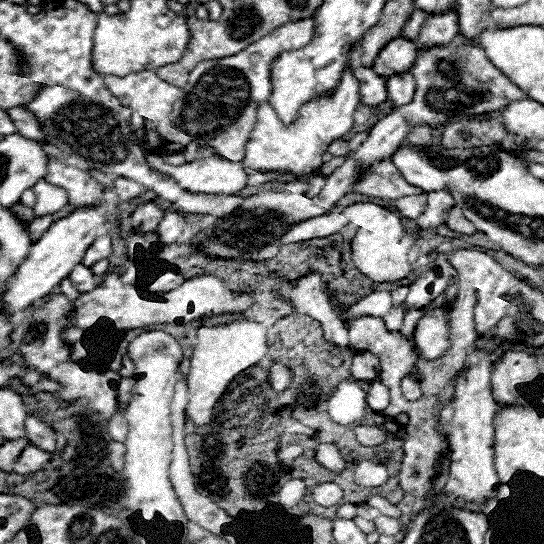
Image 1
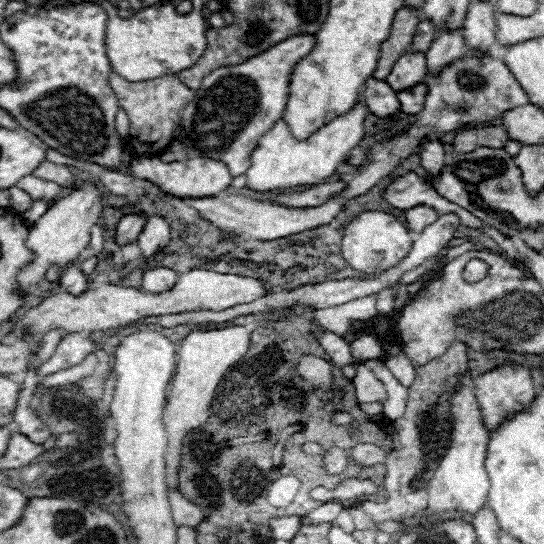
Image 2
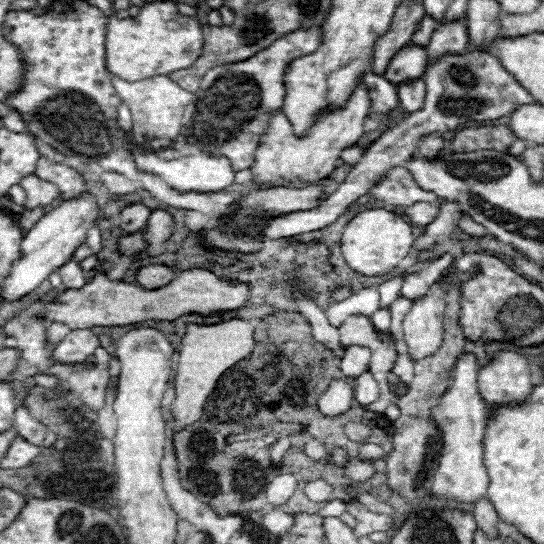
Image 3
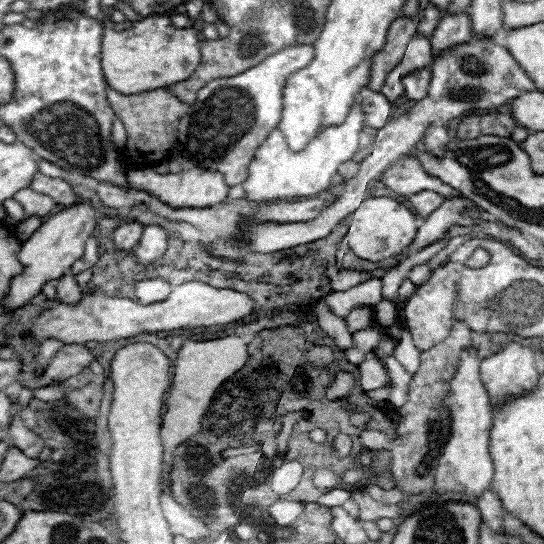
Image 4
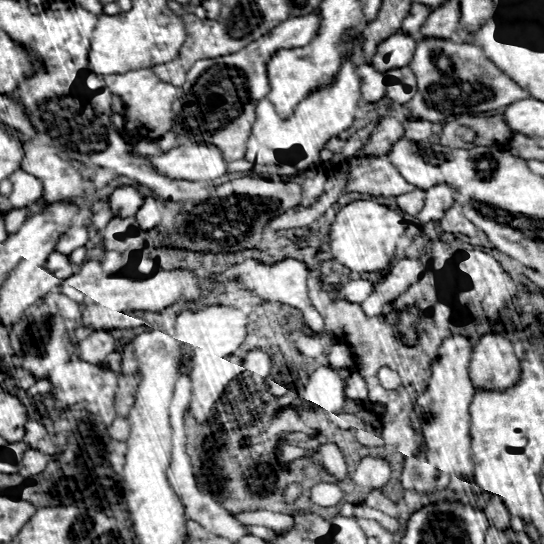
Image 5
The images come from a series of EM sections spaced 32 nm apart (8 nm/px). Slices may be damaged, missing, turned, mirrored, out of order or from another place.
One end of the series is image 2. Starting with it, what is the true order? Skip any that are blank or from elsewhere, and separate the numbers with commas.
2, 4, 3, 1, 5

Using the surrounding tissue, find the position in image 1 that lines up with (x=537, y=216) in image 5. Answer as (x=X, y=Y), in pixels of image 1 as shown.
(x=538, y=217)

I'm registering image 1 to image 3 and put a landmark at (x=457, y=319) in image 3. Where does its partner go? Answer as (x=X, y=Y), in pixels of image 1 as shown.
(x=468, y=324)

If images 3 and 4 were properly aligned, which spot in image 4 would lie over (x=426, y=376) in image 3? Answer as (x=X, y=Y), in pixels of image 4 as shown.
(x=431, y=363)

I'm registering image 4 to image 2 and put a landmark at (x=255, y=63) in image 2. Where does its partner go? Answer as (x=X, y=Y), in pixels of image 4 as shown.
(x=250, y=76)

